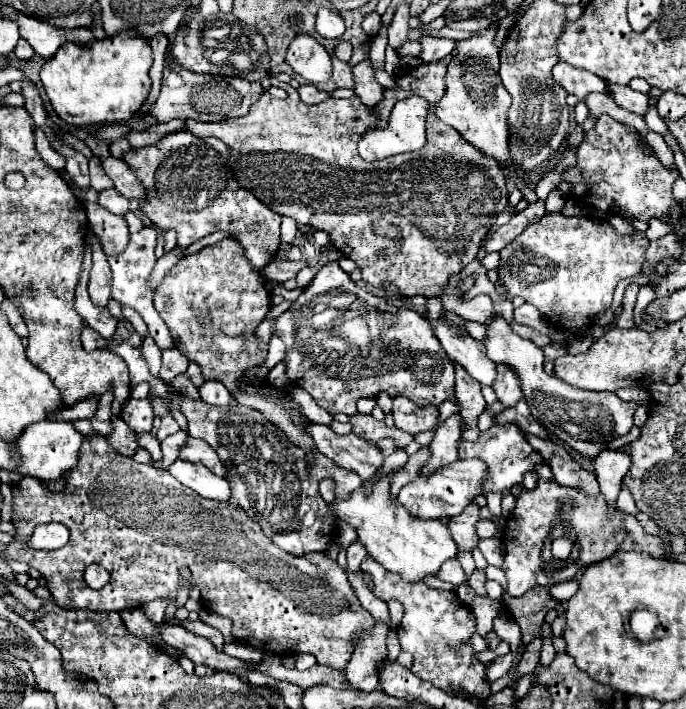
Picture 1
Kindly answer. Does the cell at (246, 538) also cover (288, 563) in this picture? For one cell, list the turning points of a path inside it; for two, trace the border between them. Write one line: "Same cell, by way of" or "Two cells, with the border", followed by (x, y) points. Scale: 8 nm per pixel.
Same cell, by way of (266, 559)

